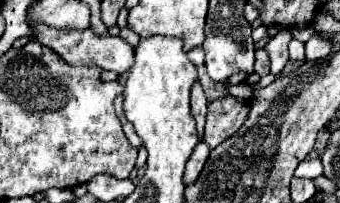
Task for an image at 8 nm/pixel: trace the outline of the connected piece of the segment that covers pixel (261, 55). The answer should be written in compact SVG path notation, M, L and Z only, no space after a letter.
M256 50L256 62L254 62L254 72L258 76L266 76L270 74L270 60L266 50Z

